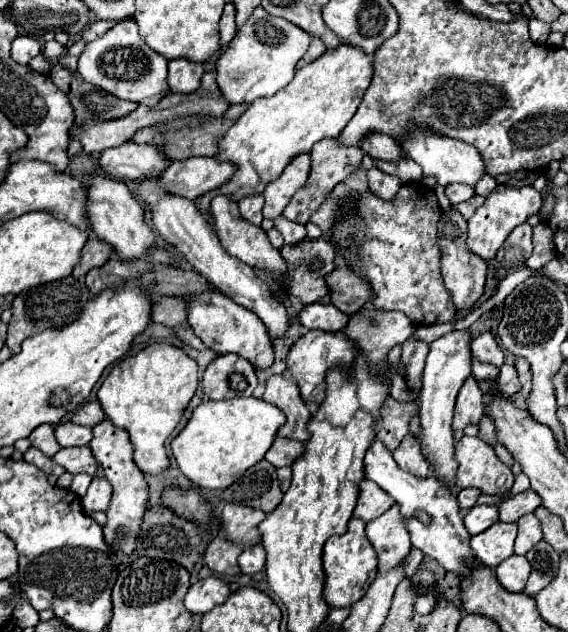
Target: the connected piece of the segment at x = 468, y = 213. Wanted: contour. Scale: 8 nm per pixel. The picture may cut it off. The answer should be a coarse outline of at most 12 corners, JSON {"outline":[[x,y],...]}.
{"outline":[[472,196],[468,202],[456,206],[468,220],[476,208],[484,204],[482,196]]}

